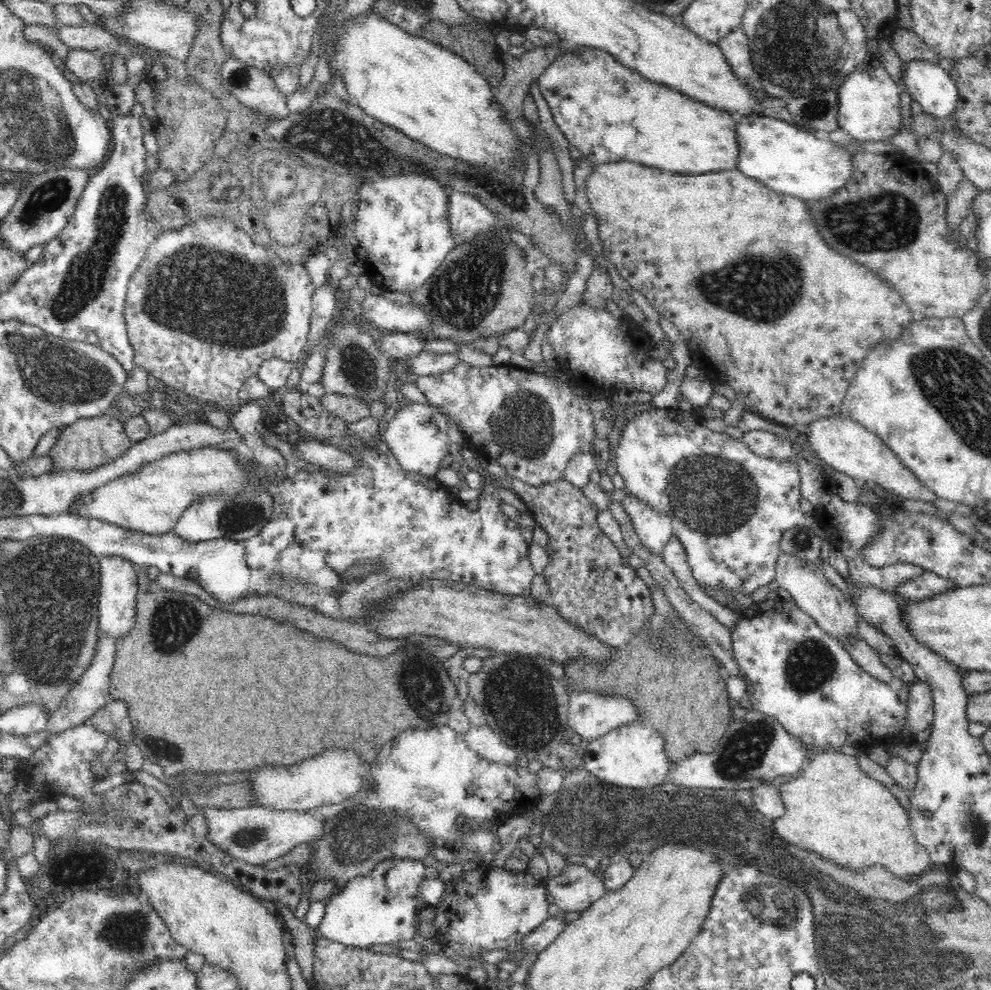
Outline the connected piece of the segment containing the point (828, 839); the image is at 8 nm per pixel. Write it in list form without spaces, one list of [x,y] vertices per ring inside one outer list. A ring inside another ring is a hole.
[[[814,751],[804,768],[782,784],[779,790],[785,814],[774,820],[773,826],[784,841],[855,872],[862,872],[870,866],[882,866],[902,879],[906,875],[920,876],[932,867],[926,847],[913,836],[909,812],[904,810],[887,787],[862,769],[857,757],[841,751]]]

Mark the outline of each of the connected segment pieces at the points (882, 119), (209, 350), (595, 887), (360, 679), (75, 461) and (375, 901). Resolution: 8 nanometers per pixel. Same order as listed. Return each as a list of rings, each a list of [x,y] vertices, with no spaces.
[[[868,53],[839,86],[837,92],[839,128],[848,132],[852,139],[888,142],[885,140],[898,133],[902,124],[900,92],[900,85],[890,77],[880,59]]]
[[[204,218],[194,224],[182,226],[180,230],[162,231],[151,240],[147,254],[142,264],[132,274],[127,288],[127,297],[124,305],[124,323],[128,331],[130,345],[134,349],[134,364],[148,373],[152,383],[158,383],[168,390],[186,392],[192,403],[196,400],[206,402],[209,406],[217,404],[221,410],[230,412],[238,404],[239,391],[250,376],[259,374],[259,368],[264,360],[280,358],[296,363],[301,357],[304,346],[307,344],[308,334],[313,312],[313,296],[315,287],[312,285],[308,270],[304,264],[288,265],[277,259],[275,245],[260,246],[254,244],[247,232],[242,232],[231,220],[227,218]]]
[[[584,865],[568,866],[559,876],[548,878],[545,885],[561,914],[583,912],[607,892],[602,879]]]
[[[156,591],[154,594],[140,594],[134,626],[130,634],[122,636],[115,642],[110,698],[127,702],[129,708],[129,720],[133,724],[134,743],[140,748],[144,758],[160,764],[163,768],[164,779],[174,778],[184,771],[204,773],[231,773],[238,770],[256,770],[266,764],[296,764],[300,760],[318,756],[326,750],[341,748],[342,750],[355,750],[362,762],[372,764],[378,756],[380,748],[392,738],[396,738],[404,730],[428,730],[434,726],[446,725],[448,712],[452,709],[454,698],[457,695],[457,686],[450,681],[446,669],[442,667],[442,660],[432,656],[421,646],[400,648],[398,652],[390,654],[388,658],[376,658],[376,656],[358,656],[346,650],[340,644],[334,644],[330,640],[320,640],[308,632],[296,630],[292,624],[280,624],[270,618],[264,618],[260,614],[248,616],[248,614],[224,614],[216,612],[208,604],[200,602],[197,596],[175,591]]]
[[[109,414],[95,416],[91,419],[80,419],[63,427],[56,444],[52,446],[50,472],[60,470],[96,470],[113,460],[120,459],[133,446],[134,442],[126,434],[124,422]]]
[[[387,859],[370,874],[356,876],[337,889],[325,904],[325,915],[317,927],[322,938],[356,948],[413,940],[418,935],[418,914],[428,906],[420,896],[428,861]]]

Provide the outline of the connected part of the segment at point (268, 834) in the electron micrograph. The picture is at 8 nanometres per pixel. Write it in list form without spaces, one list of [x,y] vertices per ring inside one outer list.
[[[258,806],[232,810],[208,807],[204,808],[204,817],[208,823],[207,839],[212,844],[235,859],[258,867],[286,855],[299,843],[309,843],[326,836],[323,820],[312,811],[308,813],[292,810],[274,811]]]

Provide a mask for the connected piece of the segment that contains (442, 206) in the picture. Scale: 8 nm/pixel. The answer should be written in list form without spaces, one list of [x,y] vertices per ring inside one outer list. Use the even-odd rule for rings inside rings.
[[[415,172],[380,176],[372,181],[364,180],[364,186],[359,186],[359,193],[358,211],[350,227],[355,264],[362,266],[363,274],[370,277],[382,291],[412,294],[427,282],[456,246],[449,226],[448,193],[444,193],[444,188],[435,178]]]

